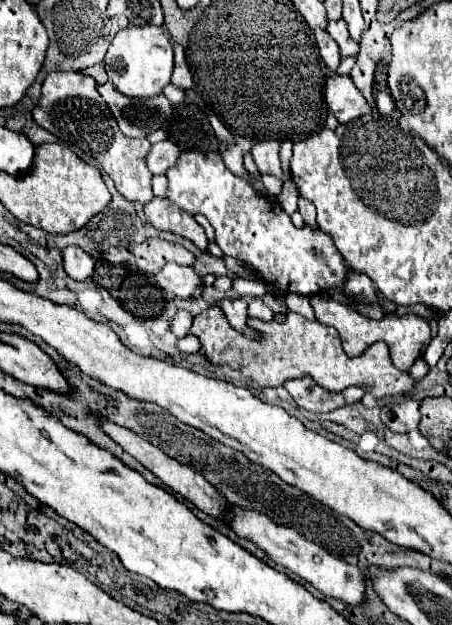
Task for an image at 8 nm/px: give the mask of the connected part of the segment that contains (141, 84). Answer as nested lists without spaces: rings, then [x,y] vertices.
[[[127,27],[121,29],[105,55],[105,71],[109,81],[119,89],[119,93],[127,97],[153,97],[163,91],[163,87],[171,79],[173,71],[173,41],[169,33],[161,27]]]

